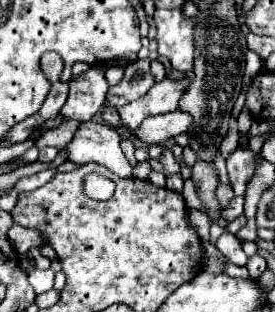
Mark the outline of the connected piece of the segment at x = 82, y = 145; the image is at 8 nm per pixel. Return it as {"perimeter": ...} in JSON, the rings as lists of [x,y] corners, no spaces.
{"perimeter":[[[89,121],[89,125],[79,125],[73,139],[59,149],[67,155],[67,161],[75,165],[89,162],[105,165],[111,173],[119,177],[131,177],[131,165],[121,151],[121,135],[115,127]]]}

